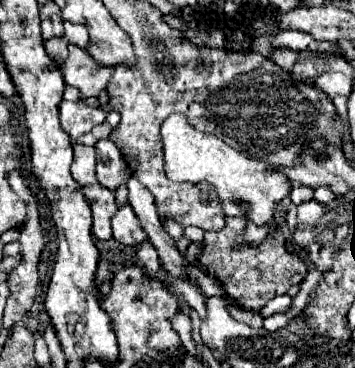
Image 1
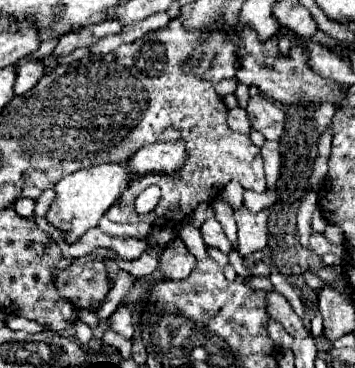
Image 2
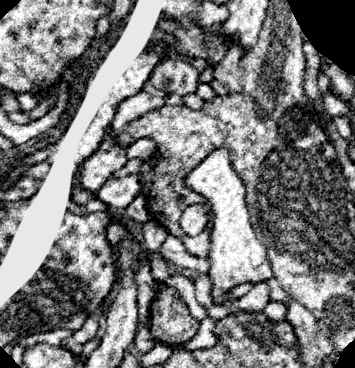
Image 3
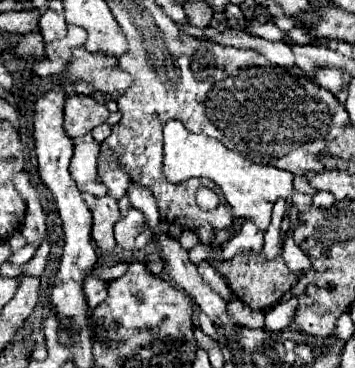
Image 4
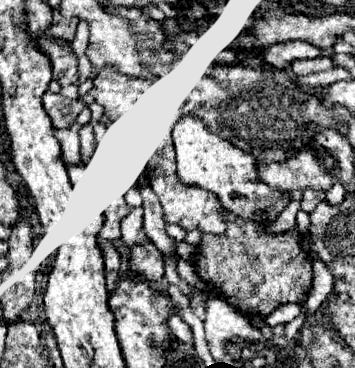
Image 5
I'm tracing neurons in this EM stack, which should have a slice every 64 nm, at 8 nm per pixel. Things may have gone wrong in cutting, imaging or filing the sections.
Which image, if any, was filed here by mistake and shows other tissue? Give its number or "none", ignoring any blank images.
none

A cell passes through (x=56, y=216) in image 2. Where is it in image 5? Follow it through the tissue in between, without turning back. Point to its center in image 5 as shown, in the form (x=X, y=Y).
(x=201, y=157)

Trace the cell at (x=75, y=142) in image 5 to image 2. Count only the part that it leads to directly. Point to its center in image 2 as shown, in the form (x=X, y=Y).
(x=271, y=159)

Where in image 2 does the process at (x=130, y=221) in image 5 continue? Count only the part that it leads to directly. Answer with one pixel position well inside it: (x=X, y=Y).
(x=212, y=233)

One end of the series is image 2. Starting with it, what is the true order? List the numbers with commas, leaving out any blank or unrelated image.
2, 3, 4, 1, 5

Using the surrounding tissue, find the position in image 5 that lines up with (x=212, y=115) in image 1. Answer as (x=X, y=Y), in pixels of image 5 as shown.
(x=220, y=121)

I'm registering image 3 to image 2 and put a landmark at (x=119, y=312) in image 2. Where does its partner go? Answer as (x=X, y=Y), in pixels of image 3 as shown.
(x=133, y=319)

